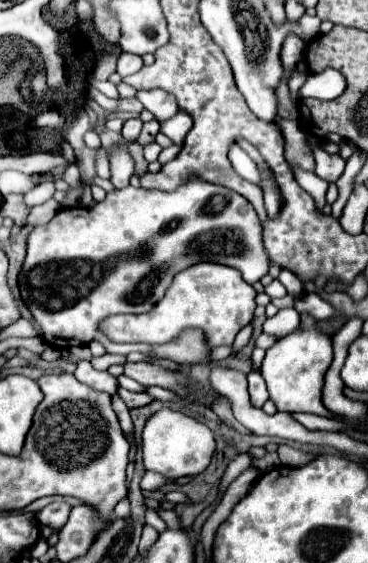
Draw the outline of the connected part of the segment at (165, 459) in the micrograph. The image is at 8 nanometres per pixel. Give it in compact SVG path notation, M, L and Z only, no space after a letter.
M163 407L159 413L155 413L147 421L147 425L143 429L145 469L157 471L169 479L177 479L177 477L185 477L185 475L199 475L211 463L213 453L215 453L215 439L213 439L211 429L181 411Z

